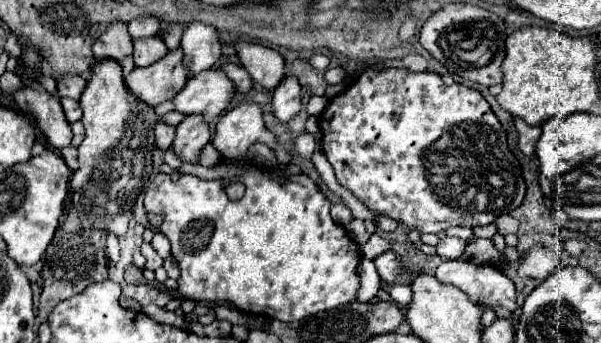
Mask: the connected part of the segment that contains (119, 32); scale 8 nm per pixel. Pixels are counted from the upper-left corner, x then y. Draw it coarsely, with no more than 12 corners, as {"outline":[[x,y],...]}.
{"outline":[[115,21],[93,43],[97,61],[115,59],[129,75],[133,39]]}

